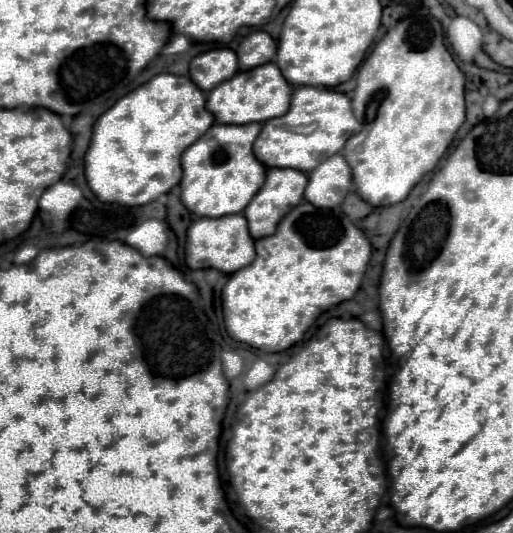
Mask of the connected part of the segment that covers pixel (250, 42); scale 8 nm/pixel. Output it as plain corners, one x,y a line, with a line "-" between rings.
254,31
240,43
236,53
240,61
240,71
248,71
250,67
272,61
272,57
276,55
276,43
266,31

